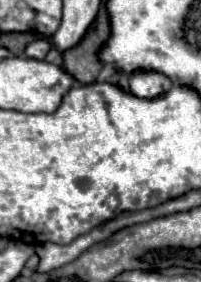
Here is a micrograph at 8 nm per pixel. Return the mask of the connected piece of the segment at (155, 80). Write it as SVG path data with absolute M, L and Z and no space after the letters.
M137 69L129 75L129 87L131 87L133 95L153 99L153 97L159 97L165 91L169 91L173 87L173 81L163 73Z

